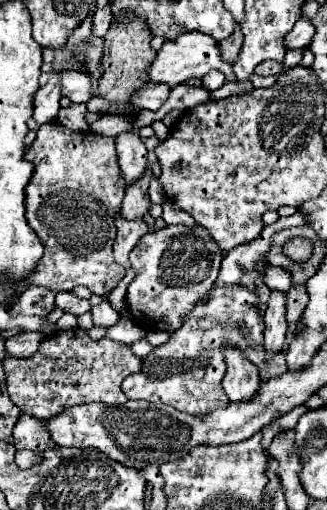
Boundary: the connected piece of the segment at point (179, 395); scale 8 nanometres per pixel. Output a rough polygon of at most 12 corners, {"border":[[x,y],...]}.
{"border":[[273,234],[225,252],[215,286],[121,388],[195,416],[227,406],[225,350],[241,348],[263,382],[285,352],[263,350],[255,278]]}

